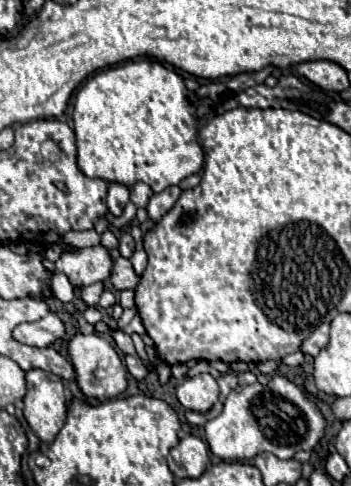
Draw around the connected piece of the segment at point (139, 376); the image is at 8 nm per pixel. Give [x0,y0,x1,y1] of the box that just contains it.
[126,356,148,380]

